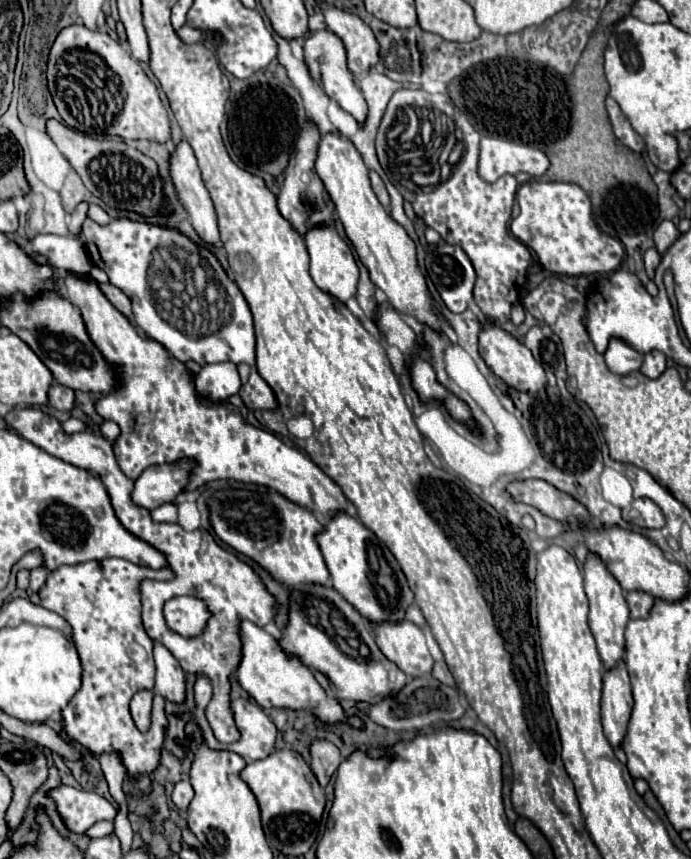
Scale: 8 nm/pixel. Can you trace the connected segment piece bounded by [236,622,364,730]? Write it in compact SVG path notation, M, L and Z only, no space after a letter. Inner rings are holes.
M242 622L240 636L242 636L242 662L236 672L238 682L264 710L270 710L270 706L288 710L308 710L318 722L326 724L346 722L354 728L360 730L364 728L364 720L358 716L346 716L340 702L324 692L324 688L312 676L310 668L306 668L306 664L302 664L298 656L288 656L284 648L278 644L278 640L264 632L264 628L252 622Z

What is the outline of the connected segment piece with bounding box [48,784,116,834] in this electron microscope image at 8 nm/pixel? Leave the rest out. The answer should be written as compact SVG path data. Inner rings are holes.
M62 784L48 790L48 796L56 802L56 812L72 834L82 834L98 820L114 820L116 816L116 808L94 792Z

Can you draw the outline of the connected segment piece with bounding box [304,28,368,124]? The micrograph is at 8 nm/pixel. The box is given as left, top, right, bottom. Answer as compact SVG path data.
M328 28L310 32L304 38L304 58L308 64L310 76L322 86L322 90L362 124L366 118L366 112L368 112L366 100L362 96L362 92L354 86L354 76L350 74L350 70L346 66L346 50L344 50L342 40L338 36L334 36L334 32L330 32Z

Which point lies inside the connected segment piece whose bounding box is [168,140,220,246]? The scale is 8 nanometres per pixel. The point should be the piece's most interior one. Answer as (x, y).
(185, 174)

